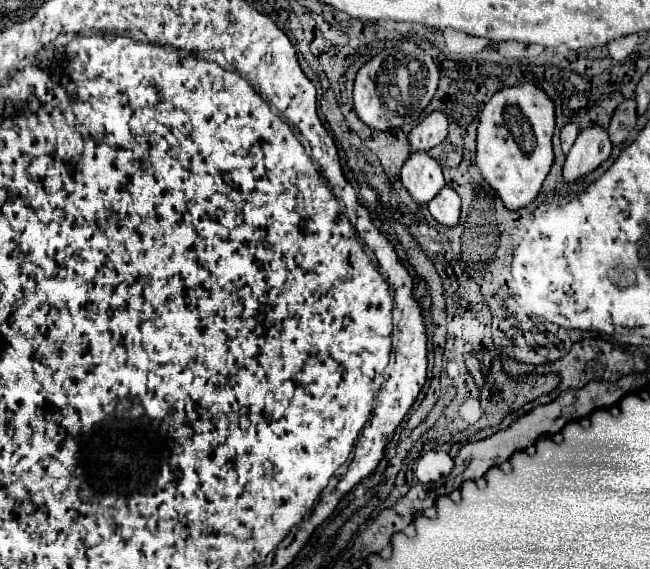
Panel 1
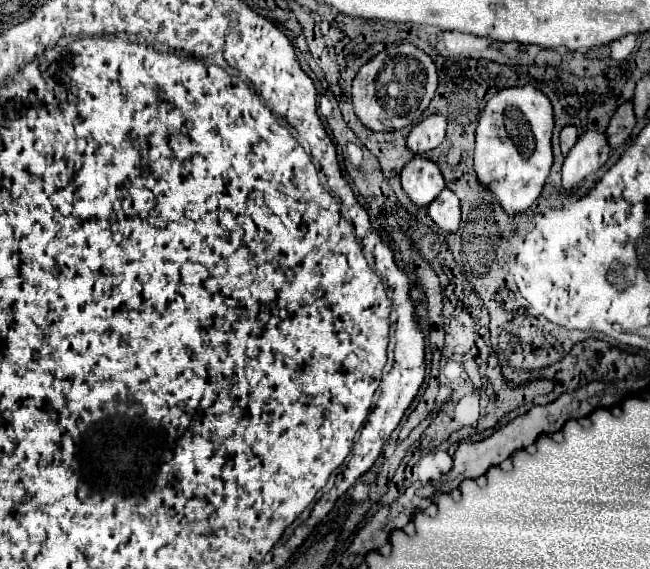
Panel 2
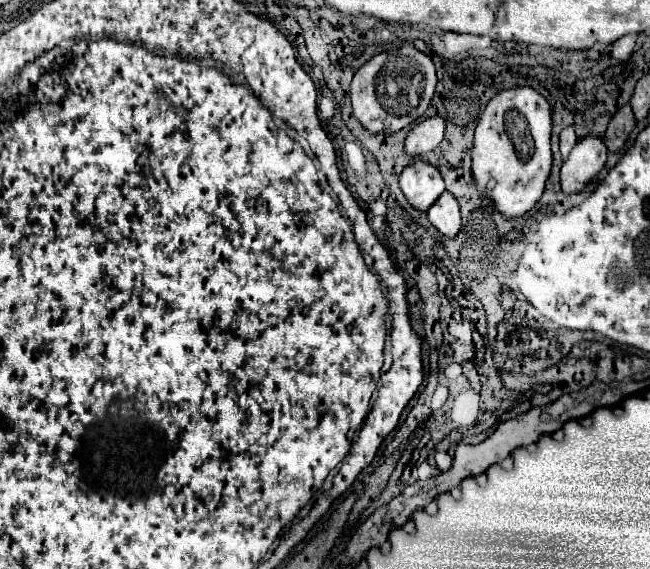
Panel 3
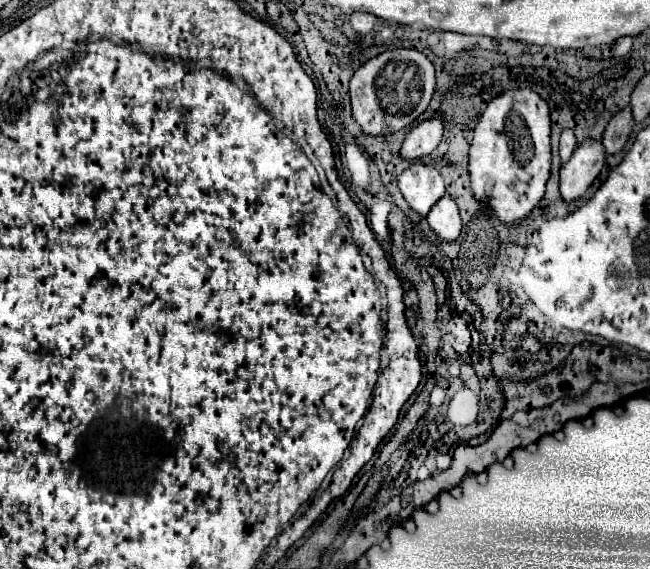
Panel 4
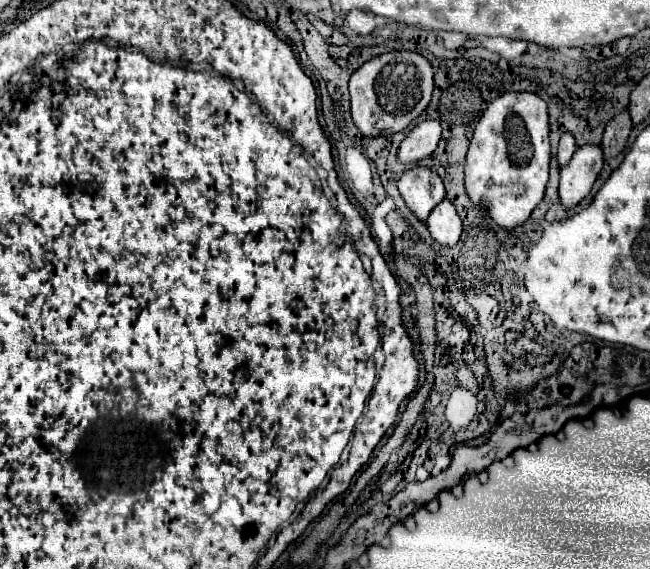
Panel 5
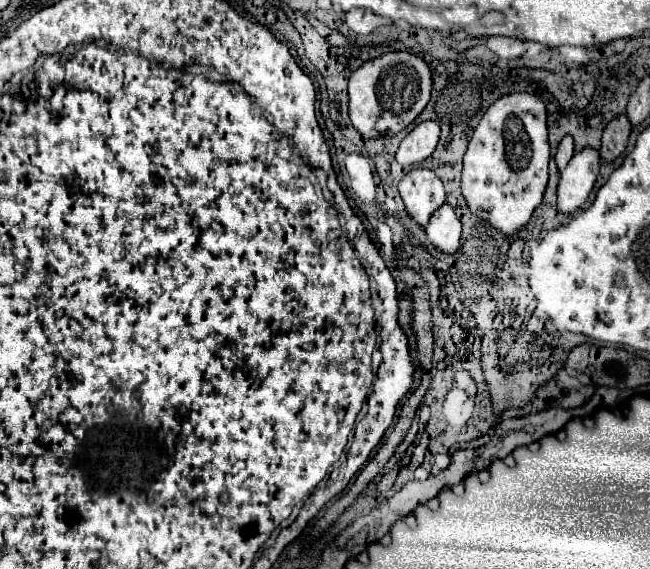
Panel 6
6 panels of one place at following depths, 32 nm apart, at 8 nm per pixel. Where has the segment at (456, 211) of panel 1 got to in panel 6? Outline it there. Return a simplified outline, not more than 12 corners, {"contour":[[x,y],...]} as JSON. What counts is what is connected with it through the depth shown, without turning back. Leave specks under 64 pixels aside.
{"contour":[[444,202],[426,234],[442,252],[460,244],[460,220]]}

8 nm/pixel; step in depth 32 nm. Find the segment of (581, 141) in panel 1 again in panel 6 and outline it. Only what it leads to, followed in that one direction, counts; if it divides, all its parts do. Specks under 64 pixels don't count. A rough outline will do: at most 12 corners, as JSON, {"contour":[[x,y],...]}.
{"contour":[[578,150],[560,172],[558,208],[574,212],[600,170],[600,150]]}

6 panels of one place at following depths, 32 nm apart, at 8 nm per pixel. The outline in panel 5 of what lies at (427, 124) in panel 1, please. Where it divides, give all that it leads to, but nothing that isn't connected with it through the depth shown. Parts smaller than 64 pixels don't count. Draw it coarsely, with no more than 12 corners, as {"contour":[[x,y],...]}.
{"contour":[[438,120],[414,126],[400,144],[400,162],[418,164],[436,150]]}

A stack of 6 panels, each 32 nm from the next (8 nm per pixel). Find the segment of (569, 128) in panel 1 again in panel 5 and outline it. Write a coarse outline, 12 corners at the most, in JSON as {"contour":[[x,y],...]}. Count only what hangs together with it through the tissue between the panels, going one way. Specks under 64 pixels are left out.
{"contour":[[564,132],[558,146],[560,166],[568,164],[576,150],[574,136]]}

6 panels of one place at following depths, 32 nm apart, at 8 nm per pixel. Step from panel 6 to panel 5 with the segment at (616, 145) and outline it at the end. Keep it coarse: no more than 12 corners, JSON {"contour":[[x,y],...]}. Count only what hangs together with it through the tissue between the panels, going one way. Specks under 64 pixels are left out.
{"contour":[[616,114],[604,130],[606,158],[618,156],[628,142],[632,118]]}

